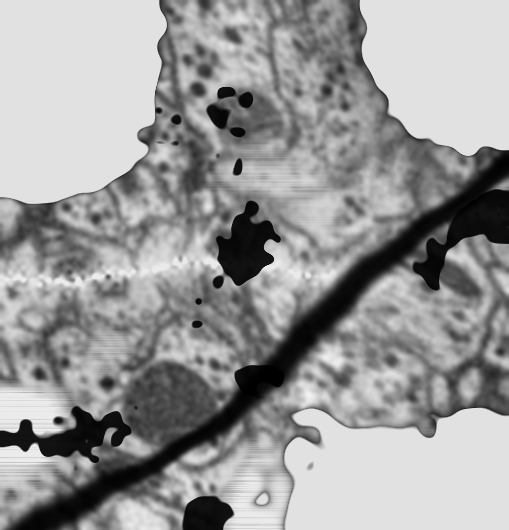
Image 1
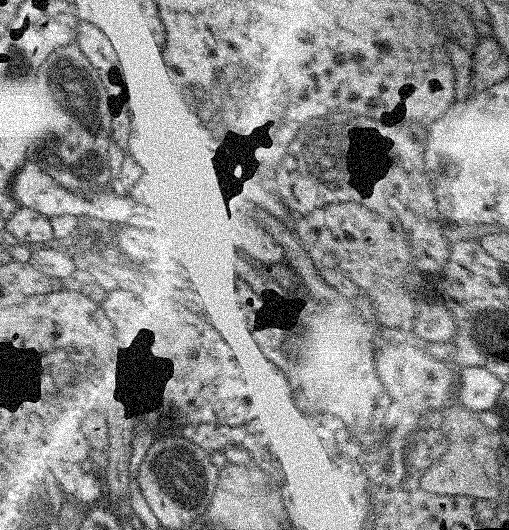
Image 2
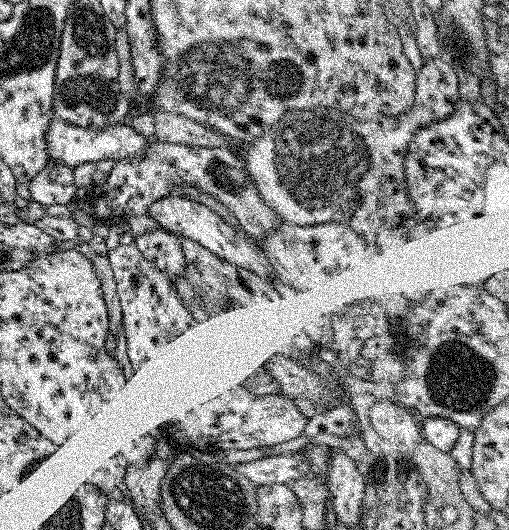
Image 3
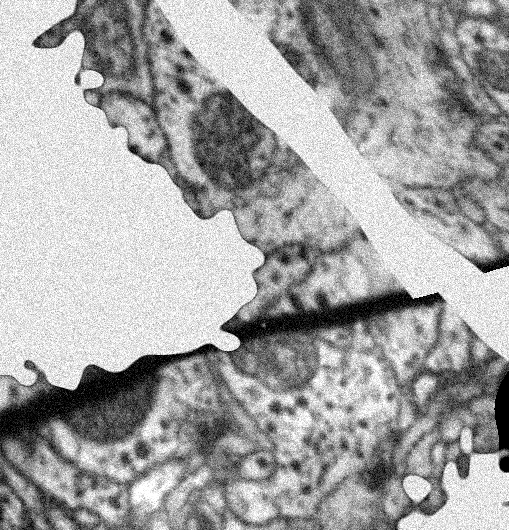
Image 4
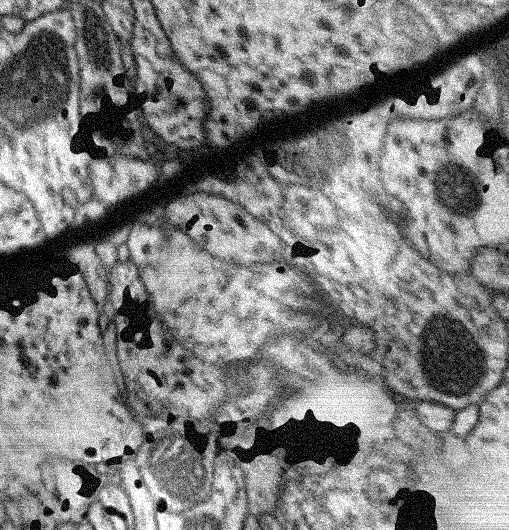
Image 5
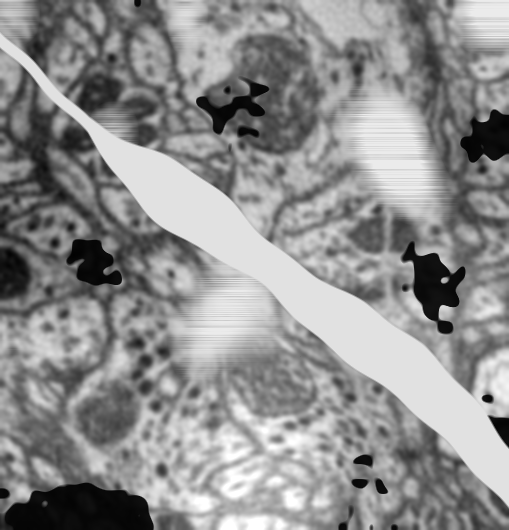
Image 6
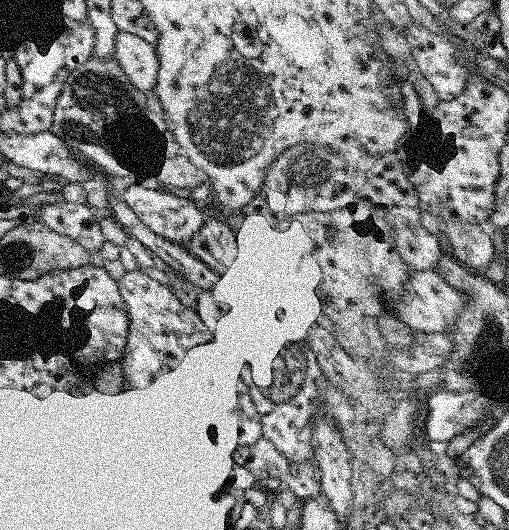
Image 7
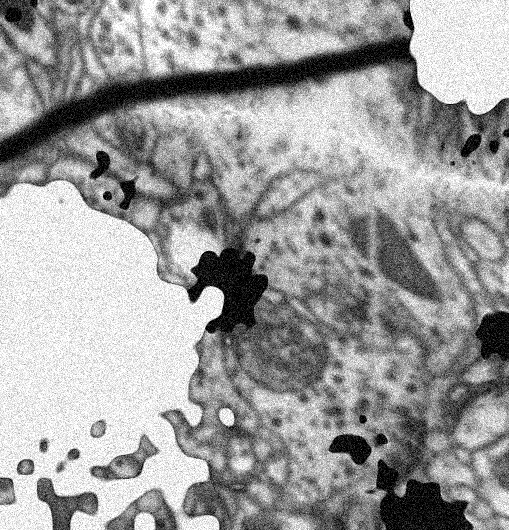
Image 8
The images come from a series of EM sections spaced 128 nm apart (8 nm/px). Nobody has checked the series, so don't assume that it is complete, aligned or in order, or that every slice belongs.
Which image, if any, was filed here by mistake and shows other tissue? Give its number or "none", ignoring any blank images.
none

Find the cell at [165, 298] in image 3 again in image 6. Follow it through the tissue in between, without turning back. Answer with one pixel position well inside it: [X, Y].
[142, 455]

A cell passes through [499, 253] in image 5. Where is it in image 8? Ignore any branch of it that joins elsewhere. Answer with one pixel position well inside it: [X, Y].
[480, 236]

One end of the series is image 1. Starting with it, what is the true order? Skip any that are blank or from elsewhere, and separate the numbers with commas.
1, 4, 8, 6, 7, 2, 3, 5

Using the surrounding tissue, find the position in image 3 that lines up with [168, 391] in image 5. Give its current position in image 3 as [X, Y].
[200, 426]

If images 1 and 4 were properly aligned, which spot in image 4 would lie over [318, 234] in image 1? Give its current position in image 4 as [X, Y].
[319, 240]

